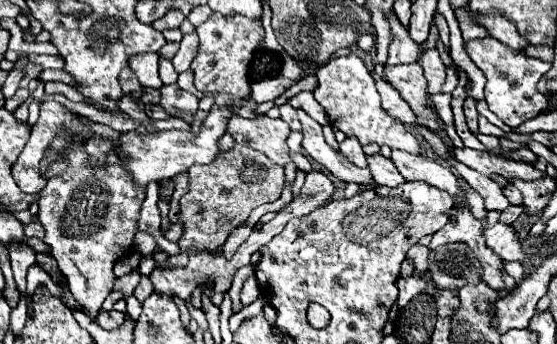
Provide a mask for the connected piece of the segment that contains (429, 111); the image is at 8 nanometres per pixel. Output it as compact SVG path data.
M395 65L385 67L387 81L401 93L401 97L409 103L413 113L417 115L419 123L425 123L431 131L437 131L439 135L445 135L445 125L437 113L435 107L429 105L429 91L425 91L425 73L421 71L421 65Z

